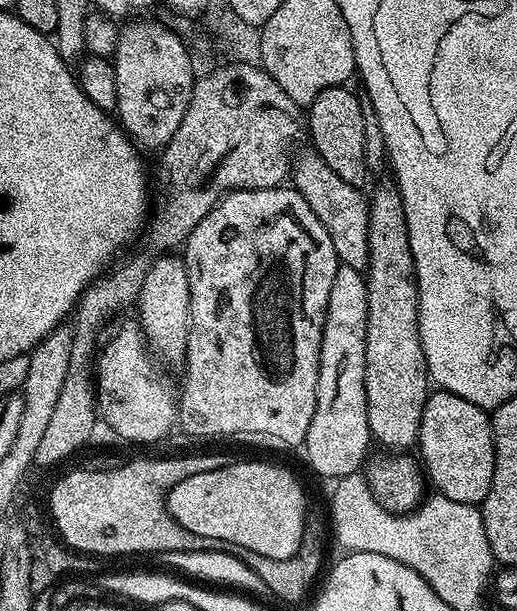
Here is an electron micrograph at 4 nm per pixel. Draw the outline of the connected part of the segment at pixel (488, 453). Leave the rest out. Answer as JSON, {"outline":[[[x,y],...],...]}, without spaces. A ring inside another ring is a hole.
{"outline":[[[432,392],[425,403],[425,411],[421,411],[417,453],[426,480],[439,488],[436,489],[438,496],[478,506],[485,495],[489,495],[495,470],[495,436],[491,434],[488,410],[480,405],[461,399],[461,395]]]}

